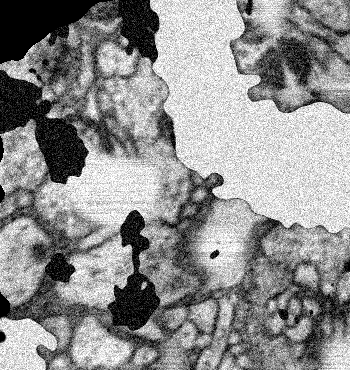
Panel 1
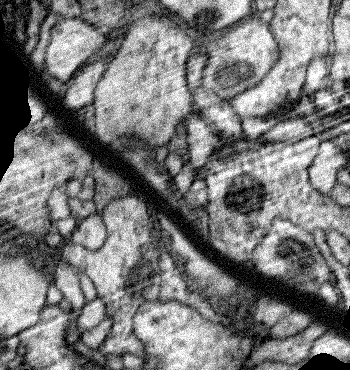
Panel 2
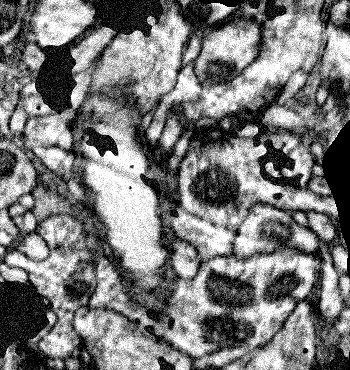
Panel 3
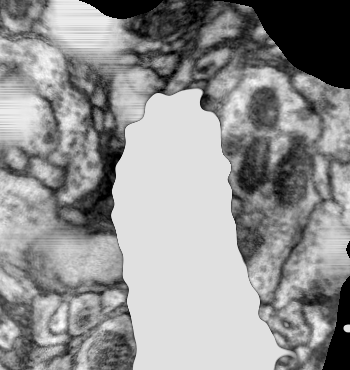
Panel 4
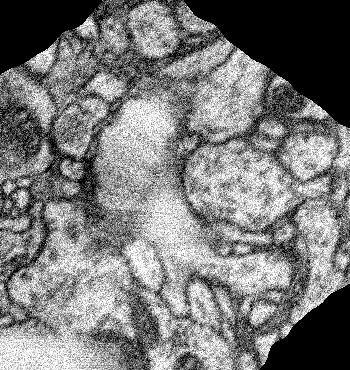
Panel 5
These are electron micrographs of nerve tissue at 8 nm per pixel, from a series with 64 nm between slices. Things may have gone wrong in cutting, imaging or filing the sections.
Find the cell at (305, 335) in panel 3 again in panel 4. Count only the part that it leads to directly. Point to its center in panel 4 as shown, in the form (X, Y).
(348, 103)

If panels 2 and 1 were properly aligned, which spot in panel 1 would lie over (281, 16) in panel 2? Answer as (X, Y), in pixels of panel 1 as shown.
(20, 176)

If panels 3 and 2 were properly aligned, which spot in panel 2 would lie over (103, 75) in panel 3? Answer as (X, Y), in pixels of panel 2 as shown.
(109, 101)

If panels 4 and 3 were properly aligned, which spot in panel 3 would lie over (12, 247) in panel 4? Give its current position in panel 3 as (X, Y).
(124, 59)

